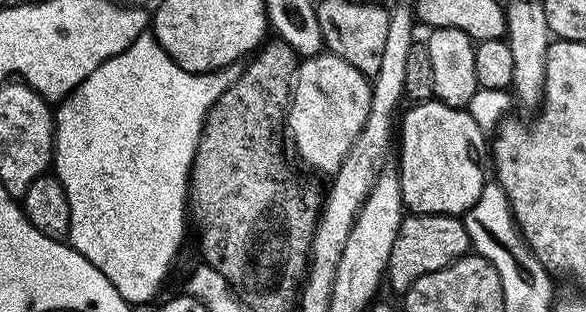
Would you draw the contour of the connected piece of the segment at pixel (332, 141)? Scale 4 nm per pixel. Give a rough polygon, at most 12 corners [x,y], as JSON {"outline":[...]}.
{"outline":[[331,53],[296,68],[286,131],[337,171],[366,125],[369,76]]}

